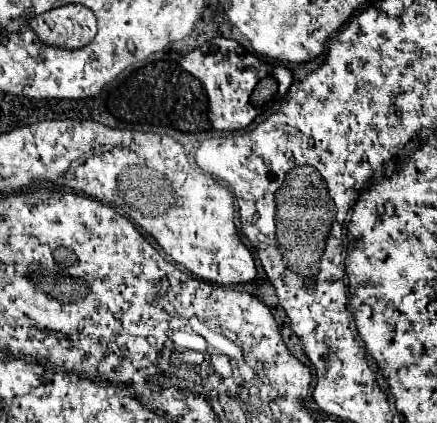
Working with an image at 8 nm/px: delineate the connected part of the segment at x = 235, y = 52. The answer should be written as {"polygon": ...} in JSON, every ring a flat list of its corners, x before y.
{"polygon":[[213,38,201,48,189,52,181,58,181,66,201,80,207,98,209,98,209,120,217,130,243,130,247,128,261,110,255,110,249,102,249,96,255,84,265,76,275,76,275,66,265,64,253,54,241,54,241,44,229,38]]}

